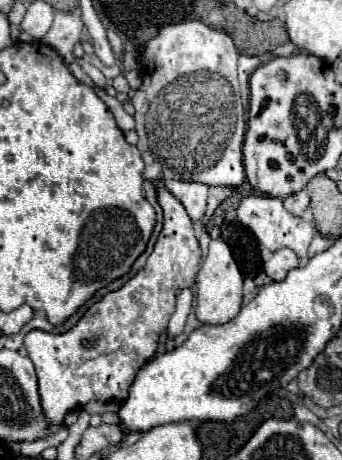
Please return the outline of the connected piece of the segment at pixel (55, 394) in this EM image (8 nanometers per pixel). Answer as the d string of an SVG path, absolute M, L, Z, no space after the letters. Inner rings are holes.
M154 180L152 184L156 186L158 204L164 212L164 228L158 234L146 266L120 290L108 292L100 302L92 304L68 332L52 334L30 330L24 338L26 352L38 374L42 412L50 424L62 424L68 412L80 410L92 400L124 400L136 366L140 368L156 354L158 338L174 314L176 294L180 288L191 288L195 282L202 252L192 230L192 220L162 182ZM98 354L122 354L122 358ZM126 360L132 360L136 366L130 366Z

